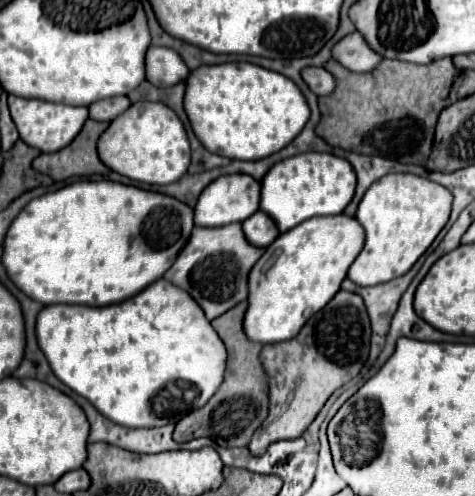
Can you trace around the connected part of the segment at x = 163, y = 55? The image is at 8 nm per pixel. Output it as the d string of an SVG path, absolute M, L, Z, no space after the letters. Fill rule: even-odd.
M151 46L145 56L145 72L147 80L155 86L175 86L189 76L189 68L181 60L181 56L171 48Z

